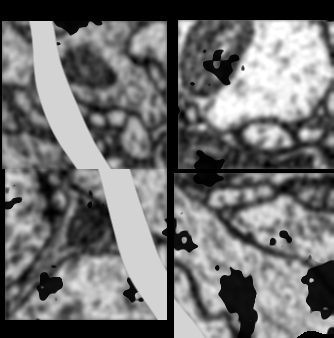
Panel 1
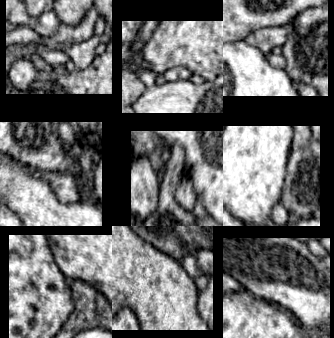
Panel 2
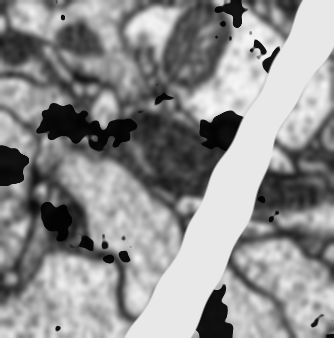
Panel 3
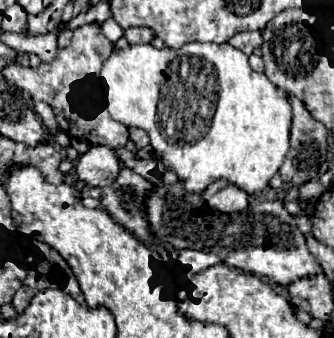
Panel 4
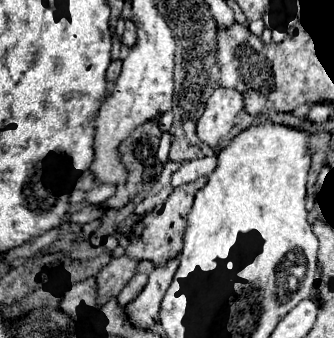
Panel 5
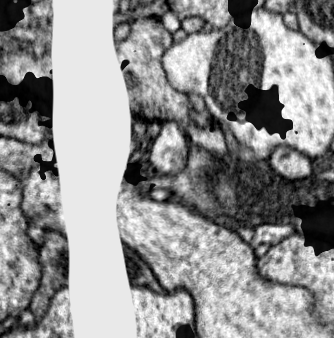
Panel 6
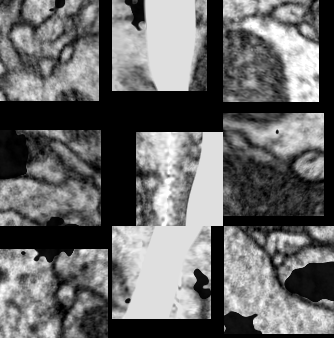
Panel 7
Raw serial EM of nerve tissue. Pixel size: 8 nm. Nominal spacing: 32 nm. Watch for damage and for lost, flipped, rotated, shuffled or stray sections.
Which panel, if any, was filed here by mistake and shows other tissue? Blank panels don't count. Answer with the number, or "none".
5

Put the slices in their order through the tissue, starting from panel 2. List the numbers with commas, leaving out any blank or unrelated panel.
2, 4, 6, 7, 3, 1

